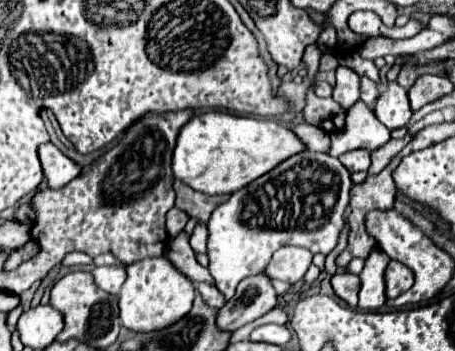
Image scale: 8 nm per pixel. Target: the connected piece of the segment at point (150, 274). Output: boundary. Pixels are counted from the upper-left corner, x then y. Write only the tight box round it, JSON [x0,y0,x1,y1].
[119,255,195,333]

